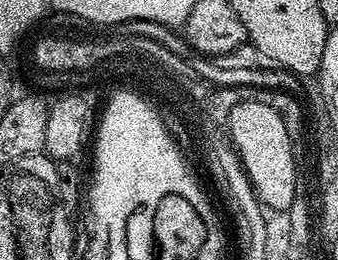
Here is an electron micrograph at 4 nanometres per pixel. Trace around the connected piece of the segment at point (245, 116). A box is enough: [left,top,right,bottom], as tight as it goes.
[226,103,299,211]

